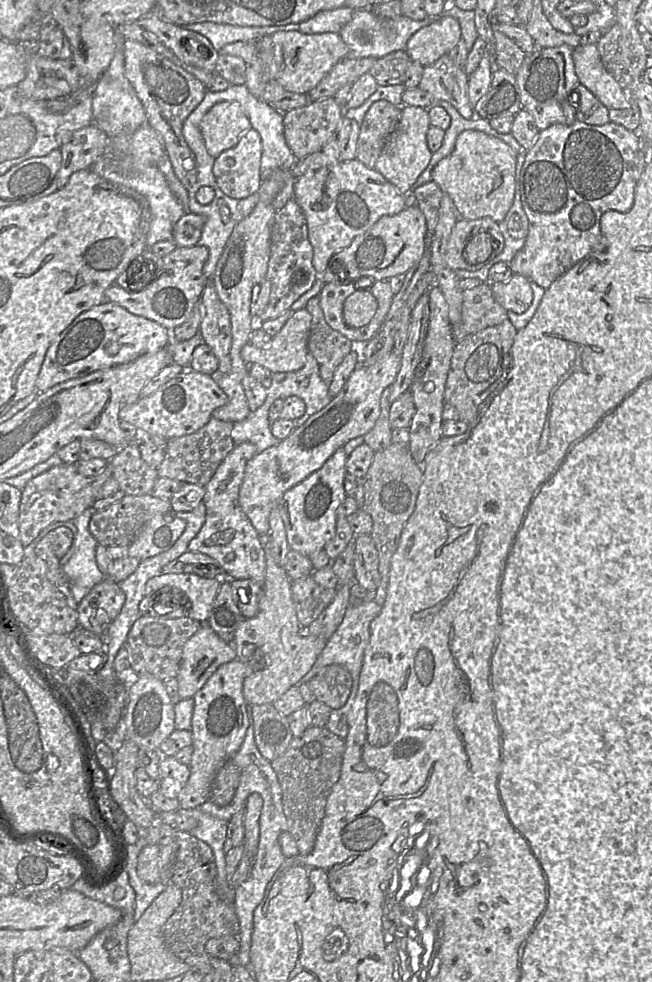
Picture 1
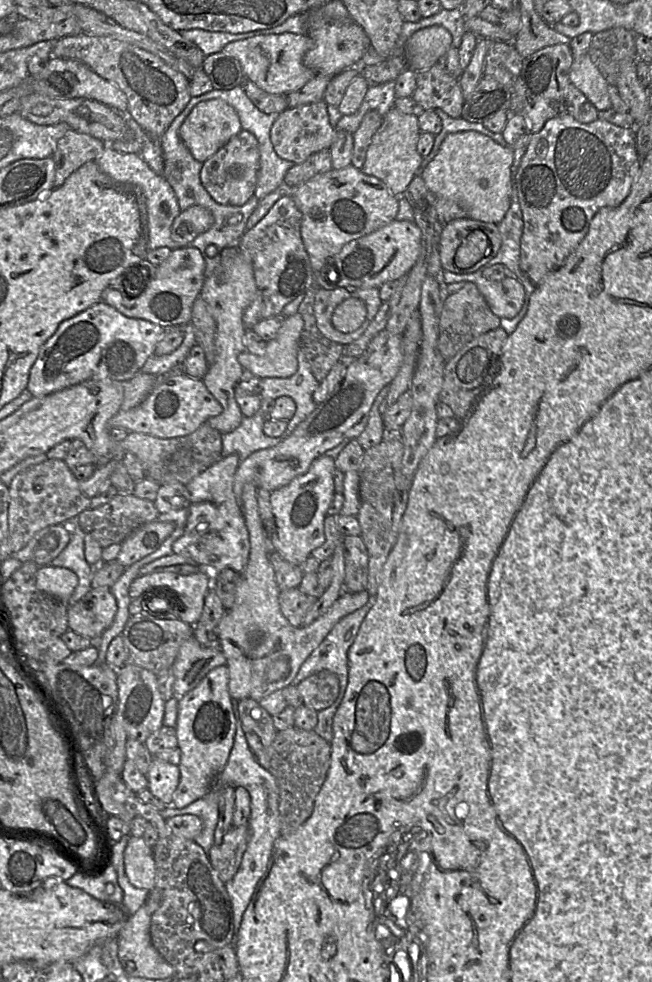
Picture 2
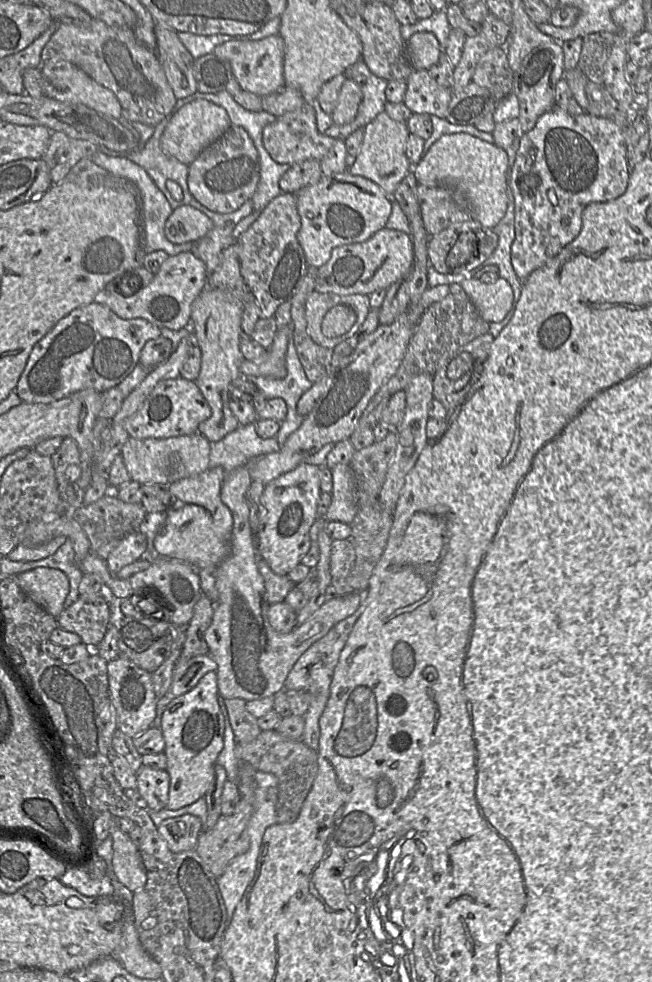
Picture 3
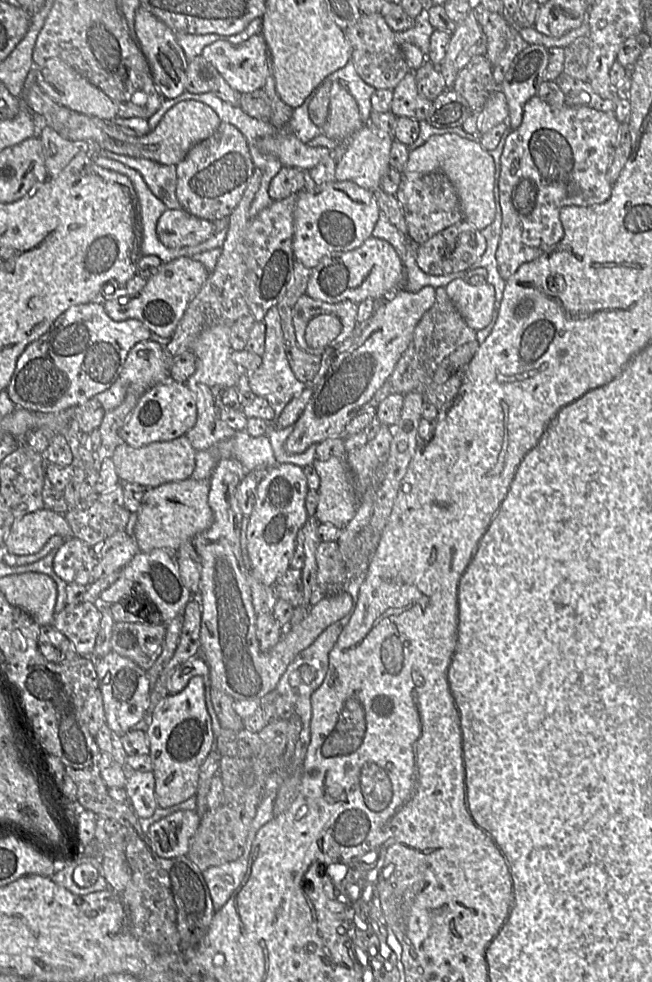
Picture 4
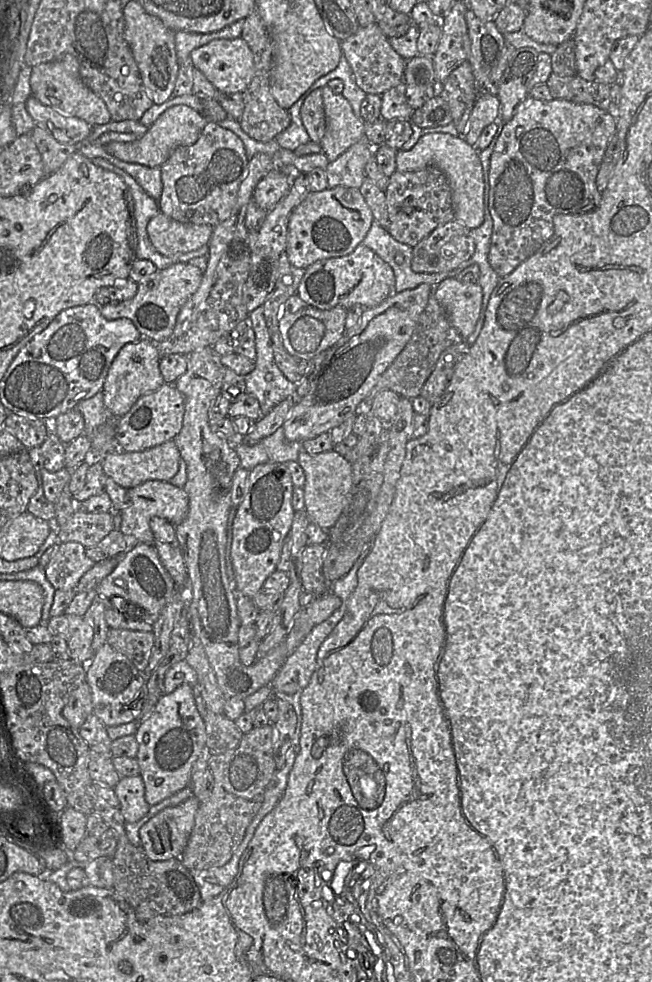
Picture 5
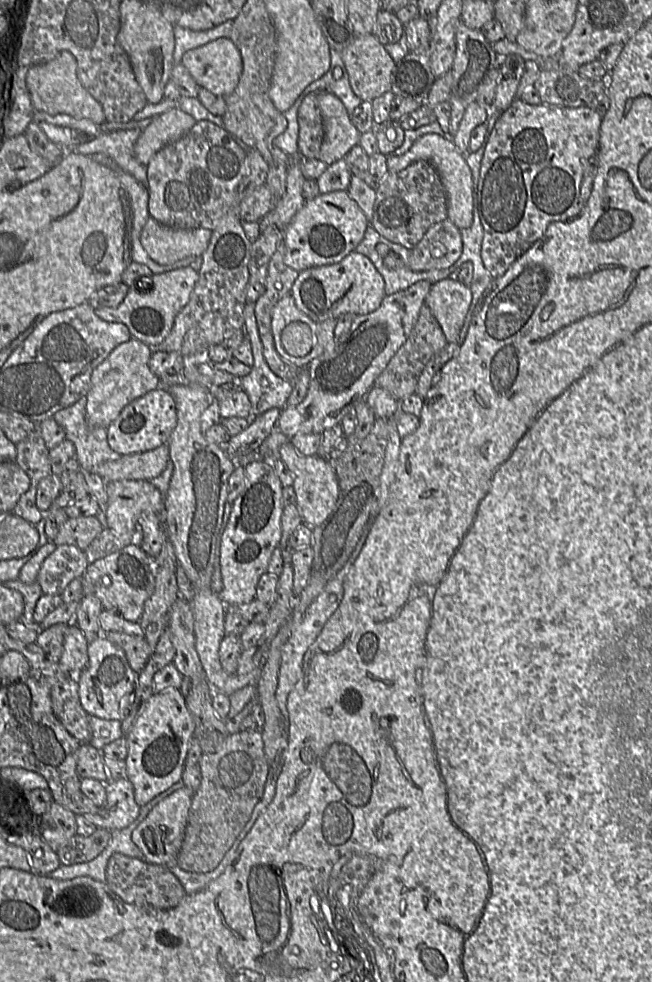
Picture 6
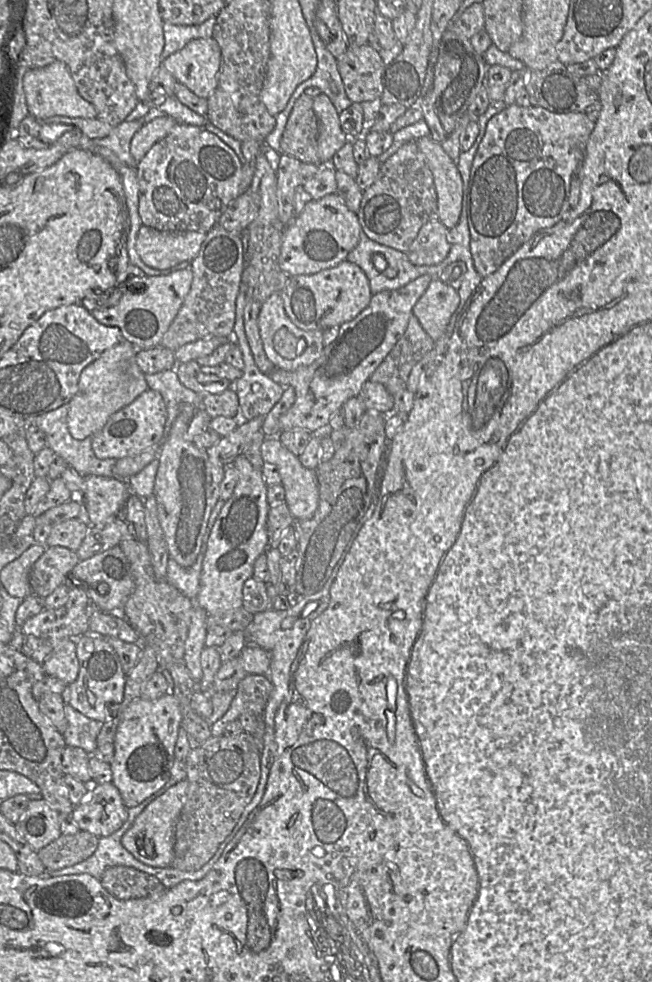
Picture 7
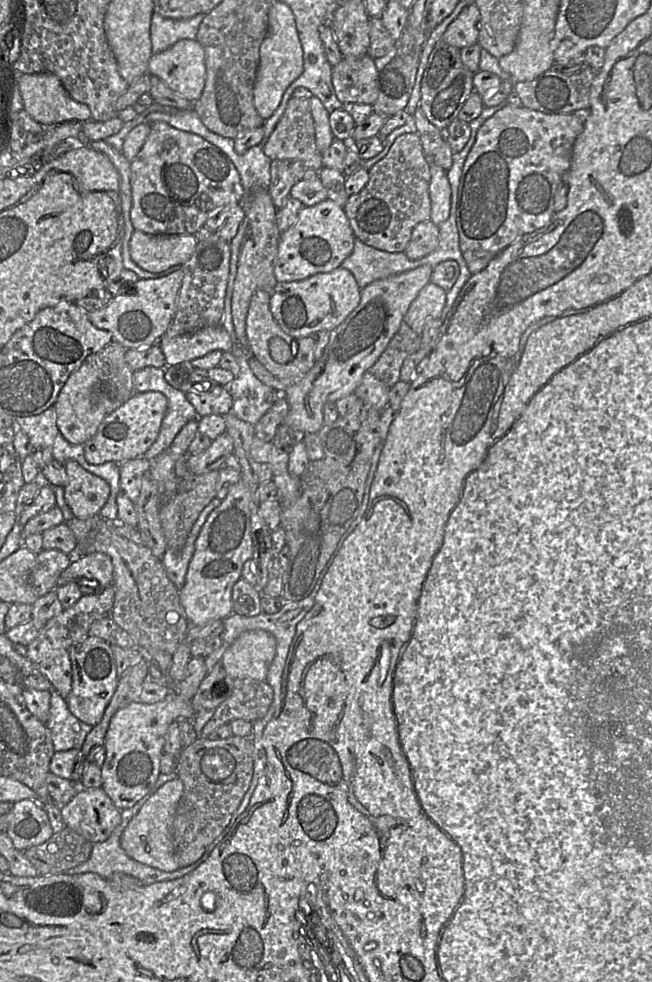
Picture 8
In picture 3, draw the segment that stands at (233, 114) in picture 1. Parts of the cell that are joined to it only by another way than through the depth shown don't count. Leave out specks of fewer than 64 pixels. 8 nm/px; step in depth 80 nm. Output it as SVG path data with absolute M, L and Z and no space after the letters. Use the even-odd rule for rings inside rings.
M193 100L183 105L171 116L161 135L160 146L167 155L189 165L231 126L232 123L224 108L207 100Z

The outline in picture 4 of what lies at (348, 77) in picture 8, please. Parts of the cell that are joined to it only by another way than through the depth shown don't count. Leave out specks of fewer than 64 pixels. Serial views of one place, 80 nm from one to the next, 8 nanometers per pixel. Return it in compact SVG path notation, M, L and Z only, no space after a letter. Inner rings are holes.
M383 12L361 14L357 22L346 31L351 46L351 61L361 79L376 90L393 90L410 72L402 48L395 40L394 32L386 23Z

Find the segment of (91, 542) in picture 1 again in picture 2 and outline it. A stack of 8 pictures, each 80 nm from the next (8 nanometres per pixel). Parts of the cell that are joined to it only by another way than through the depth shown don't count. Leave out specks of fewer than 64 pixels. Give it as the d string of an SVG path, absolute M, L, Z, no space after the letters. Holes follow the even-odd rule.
M76 520L73 523L75 524L74 533L72 533L67 546L56 558L43 565L68 569L76 574L78 583L69 597L68 607L76 604L92 590L91 582L96 568L91 566L85 559L84 536L86 533L81 529Z

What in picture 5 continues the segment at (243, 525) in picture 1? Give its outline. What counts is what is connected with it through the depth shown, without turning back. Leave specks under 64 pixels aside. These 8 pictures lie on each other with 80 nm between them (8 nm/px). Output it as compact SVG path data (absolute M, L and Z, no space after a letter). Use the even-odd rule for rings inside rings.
M147 481L138 486L128 489L127 503L120 511L115 511L120 515L120 525L115 530L119 530L125 535L134 538L137 544L153 545L154 535L150 528L149 522L153 517L160 517L173 525L181 523L187 516L189 510L189 499L183 487L178 487L168 481Z

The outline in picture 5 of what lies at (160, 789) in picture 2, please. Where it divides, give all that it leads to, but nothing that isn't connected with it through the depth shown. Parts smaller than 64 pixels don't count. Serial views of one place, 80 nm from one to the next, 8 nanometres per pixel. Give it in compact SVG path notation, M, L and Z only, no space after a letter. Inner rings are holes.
M140 775L122 777L113 790L125 823L139 821L148 813L150 805L145 800L145 784Z

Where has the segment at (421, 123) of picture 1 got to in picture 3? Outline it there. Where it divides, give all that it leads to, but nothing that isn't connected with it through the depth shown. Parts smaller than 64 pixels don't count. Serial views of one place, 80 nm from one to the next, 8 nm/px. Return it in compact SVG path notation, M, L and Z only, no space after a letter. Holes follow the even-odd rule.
M382 112L364 127L364 138L355 161L347 167L352 175L365 177L378 184L387 194L392 194L401 181L412 171L406 156L406 143L410 136L406 122L393 120Z

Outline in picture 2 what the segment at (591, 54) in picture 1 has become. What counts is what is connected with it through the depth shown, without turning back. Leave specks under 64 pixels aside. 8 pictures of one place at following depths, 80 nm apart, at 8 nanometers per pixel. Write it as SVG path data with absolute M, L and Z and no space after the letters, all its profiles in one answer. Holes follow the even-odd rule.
M587 53L573 58L569 78L571 84L580 90L598 111L611 108L609 89L612 85L604 78Z

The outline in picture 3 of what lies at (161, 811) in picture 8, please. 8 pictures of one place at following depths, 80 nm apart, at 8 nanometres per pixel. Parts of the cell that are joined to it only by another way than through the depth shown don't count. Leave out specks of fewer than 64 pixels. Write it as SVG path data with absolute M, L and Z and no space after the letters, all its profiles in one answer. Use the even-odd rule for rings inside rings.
M191 814L169 818L158 825L159 834L174 853L195 849L201 831L201 819Z

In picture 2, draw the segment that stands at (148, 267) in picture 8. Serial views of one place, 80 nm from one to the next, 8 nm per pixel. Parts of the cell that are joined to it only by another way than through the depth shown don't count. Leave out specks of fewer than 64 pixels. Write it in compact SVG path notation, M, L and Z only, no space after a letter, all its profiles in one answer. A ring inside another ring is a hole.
M191 206L174 219L171 225L171 239L179 247L189 246L193 240L207 231L214 223L209 210L201 206Z

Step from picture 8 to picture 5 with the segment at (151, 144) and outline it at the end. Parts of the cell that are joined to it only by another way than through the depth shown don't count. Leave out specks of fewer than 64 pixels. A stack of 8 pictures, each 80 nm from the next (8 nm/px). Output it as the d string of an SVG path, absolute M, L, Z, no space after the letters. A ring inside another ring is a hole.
M209 121L198 140L173 150L160 166L163 190L158 199L160 213L182 223L217 226L231 213L249 158L240 137Z

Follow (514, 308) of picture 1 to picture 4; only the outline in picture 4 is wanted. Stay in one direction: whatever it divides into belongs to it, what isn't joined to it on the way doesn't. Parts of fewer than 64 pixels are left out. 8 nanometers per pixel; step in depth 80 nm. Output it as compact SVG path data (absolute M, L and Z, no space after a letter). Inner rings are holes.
M461 278L448 283L445 290L470 328L479 331L494 324L499 301L492 285L472 285Z

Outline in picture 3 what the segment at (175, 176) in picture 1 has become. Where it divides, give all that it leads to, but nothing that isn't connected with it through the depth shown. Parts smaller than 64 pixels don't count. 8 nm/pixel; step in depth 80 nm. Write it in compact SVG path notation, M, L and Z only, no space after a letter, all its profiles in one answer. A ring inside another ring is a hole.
M95 18L89 25L56 21L56 28L41 52L41 59L42 62L50 59L68 61L111 90L121 105L121 119L125 122L140 122L154 128L172 113L178 100L167 81L156 52L138 42L133 28L112 27Z

